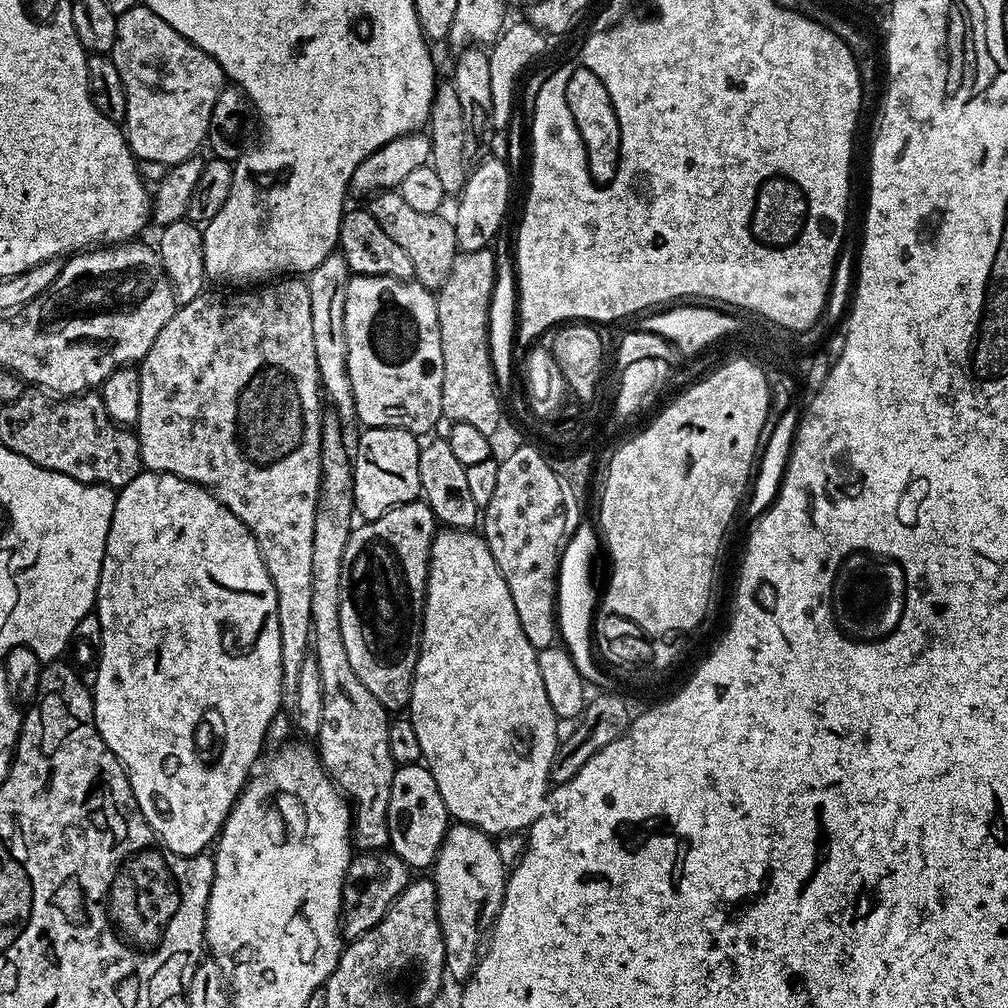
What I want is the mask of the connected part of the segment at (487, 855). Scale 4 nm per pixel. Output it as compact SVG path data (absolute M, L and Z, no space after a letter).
M459 822L453 823L447 834L444 835L444 841L440 844L440 849L436 855L436 863L430 869L430 879L432 885L436 888L436 913L438 914L438 922L440 923L440 933L442 934L442 942L444 943L444 971L449 981L457 980L463 982L472 975L473 970L476 968L476 961L478 953L482 948L482 936L480 940L480 915L484 912L484 903L488 900L489 913L495 914L500 910L500 903L504 901L504 881L506 879L506 865L502 862L502 858L498 858L498 850L496 849L496 841L493 837L489 836L487 832L478 830L469 824L462 824Z

